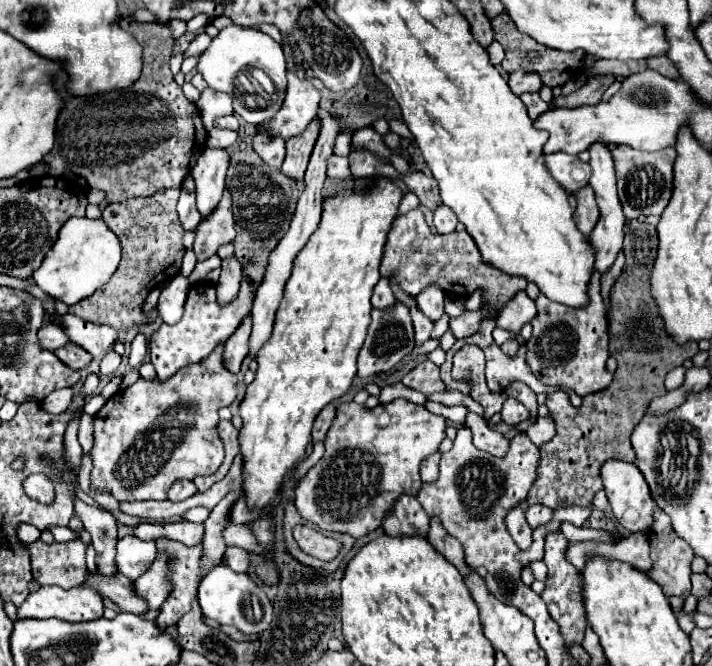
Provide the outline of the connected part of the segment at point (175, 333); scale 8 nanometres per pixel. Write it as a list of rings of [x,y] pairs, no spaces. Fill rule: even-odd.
[[[250,277],[242,279],[238,297],[228,305],[218,305],[216,285],[212,285],[208,281],[194,283],[188,293],[188,299],[186,299],[182,319],[176,325],[162,325],[160,331],[154,333],[150,339],[150,357],[152,357],[152,363],[158,371],[158,381],[166,381],[178,369],[206,359],[214,351],[216,345],[226,343],[228,337],[248,317],[248,313],[252,309],[252,301],[254,301],[252,295],[254,293],[252,293],[252,279]]]

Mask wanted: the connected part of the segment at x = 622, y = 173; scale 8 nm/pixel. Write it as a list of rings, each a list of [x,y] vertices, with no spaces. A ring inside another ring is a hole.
[[[614,147],[612,157],[618,179],[618,197],[624,207],[626,219],[638,219],[642,215],[660,215],[672,197],[674,189],[672,167],[676,161],[676,151],[672,147],[666,147],[664,151],[646,153],[646,151],[636,151],[632,147]]]

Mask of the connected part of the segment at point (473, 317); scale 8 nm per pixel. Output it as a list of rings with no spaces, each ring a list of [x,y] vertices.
[[[482,305],[478,311],[466,311],[466,313],[462,313],[460,317],[450,319],[450,331],[452,331],[452,335],[454,335],[456,339],[466,339],[466,337],[474,335],[474,333],[478,331],[480,321],[482,321],[486,315],[490,315],[490,311],[488,311],[486,305]]]

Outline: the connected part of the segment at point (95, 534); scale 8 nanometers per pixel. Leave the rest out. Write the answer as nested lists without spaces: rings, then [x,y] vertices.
[[[76,497],[74,515],[80,517],[84,529],[92,537],[92,545],[96,549],[96,565],[98,573],[110,577],[116,573],[116,543],[118,543],[118,527],[116,519],[94,505],[86,505],[82,499]]]

